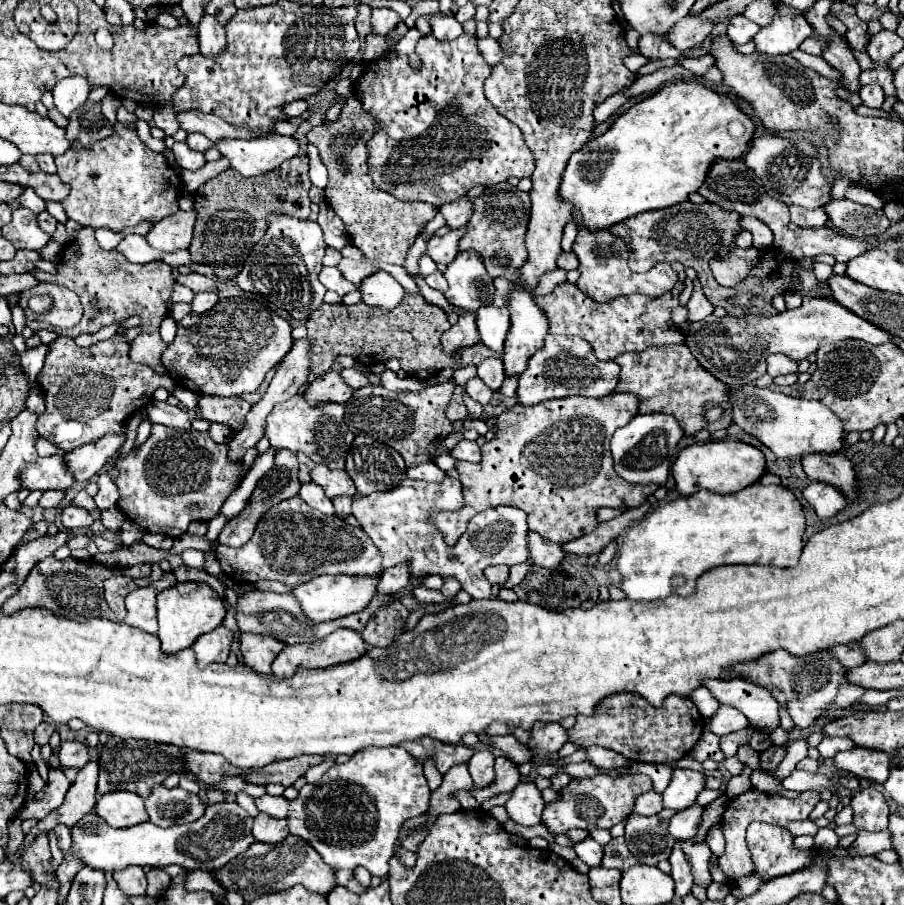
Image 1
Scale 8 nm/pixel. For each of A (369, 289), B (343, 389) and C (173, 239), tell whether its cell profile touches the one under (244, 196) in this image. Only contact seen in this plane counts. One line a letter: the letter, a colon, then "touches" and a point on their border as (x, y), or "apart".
A: apart
B: apart
C: touches (193, 227)

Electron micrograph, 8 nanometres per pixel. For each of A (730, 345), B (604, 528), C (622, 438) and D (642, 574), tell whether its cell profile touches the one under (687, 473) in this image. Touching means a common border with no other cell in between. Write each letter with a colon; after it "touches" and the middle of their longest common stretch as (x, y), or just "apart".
A: apart
B: apart
C: touches (673, 462)
D: touches (719, 493)

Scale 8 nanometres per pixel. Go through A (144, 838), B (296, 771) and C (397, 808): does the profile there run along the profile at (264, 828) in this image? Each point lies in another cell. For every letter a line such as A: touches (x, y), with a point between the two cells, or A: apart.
A: touches (251, 830)
B: apart
C: touches (287, 825)

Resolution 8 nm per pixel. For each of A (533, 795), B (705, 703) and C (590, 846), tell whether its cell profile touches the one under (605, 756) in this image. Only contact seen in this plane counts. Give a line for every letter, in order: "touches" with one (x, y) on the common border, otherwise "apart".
A: apart
B: apart
C: apart

